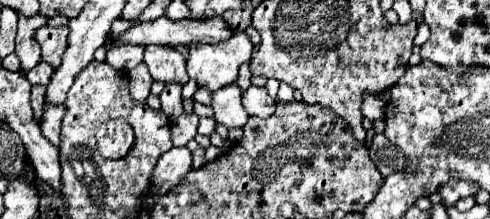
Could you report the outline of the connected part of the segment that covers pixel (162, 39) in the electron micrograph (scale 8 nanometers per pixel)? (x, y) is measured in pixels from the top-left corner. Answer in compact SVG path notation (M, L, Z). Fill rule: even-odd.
M160 16L156 20L148 20L148 22L134 22L126 32L122 32L116 38L108 38L104 48L116 48L116 46L124 46L124 44L168 44L168 46L178 46L178 44L216 44L222 40L228 40L232 36L228 24L220 18L206 18L206 20L192 20L192 18L182 18L182 20L170 20L166 16Z

